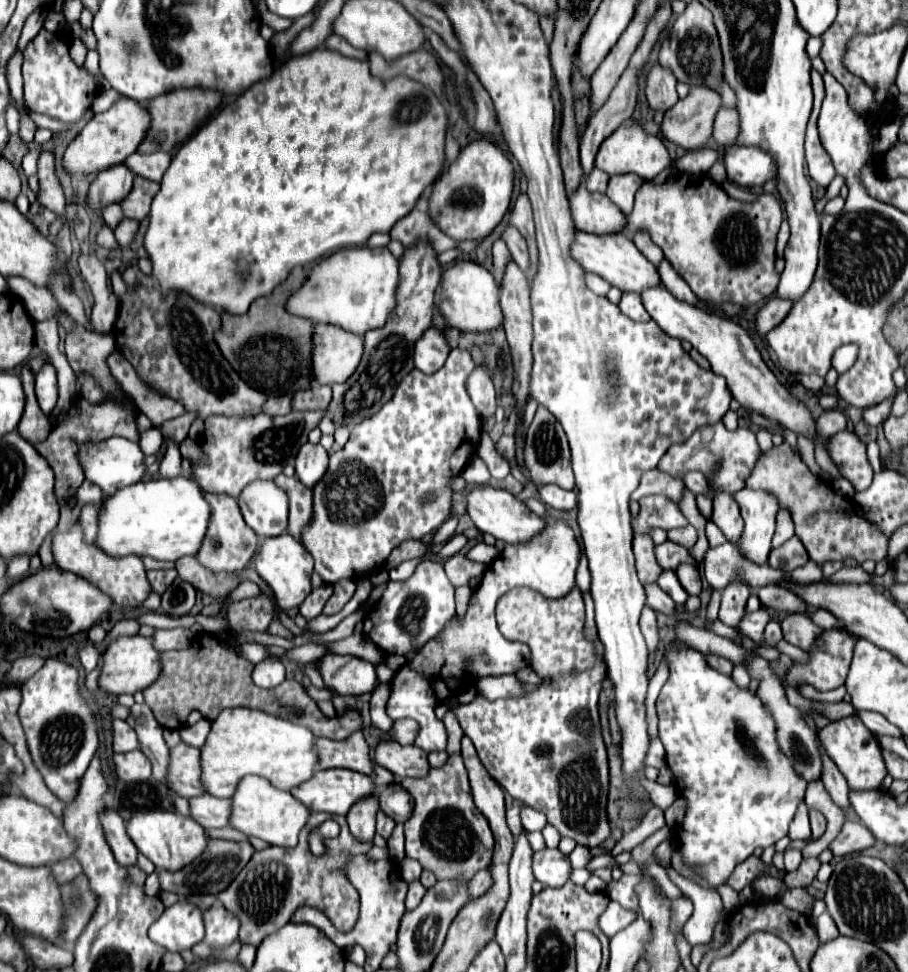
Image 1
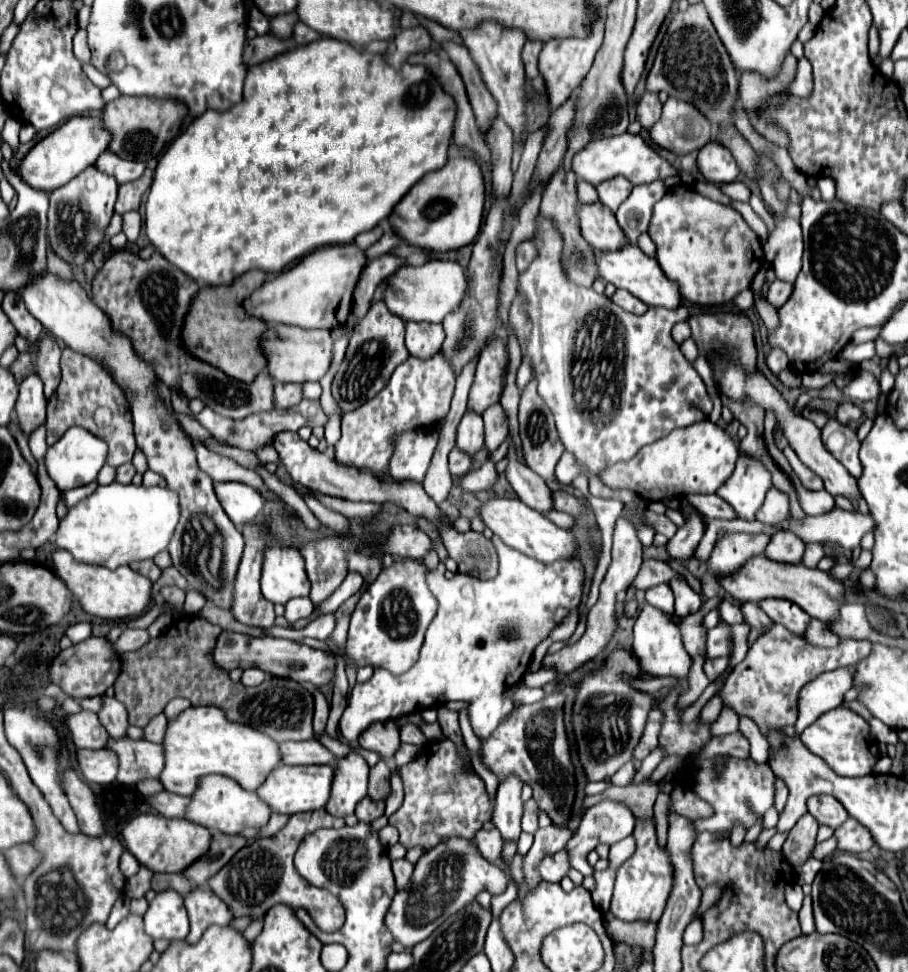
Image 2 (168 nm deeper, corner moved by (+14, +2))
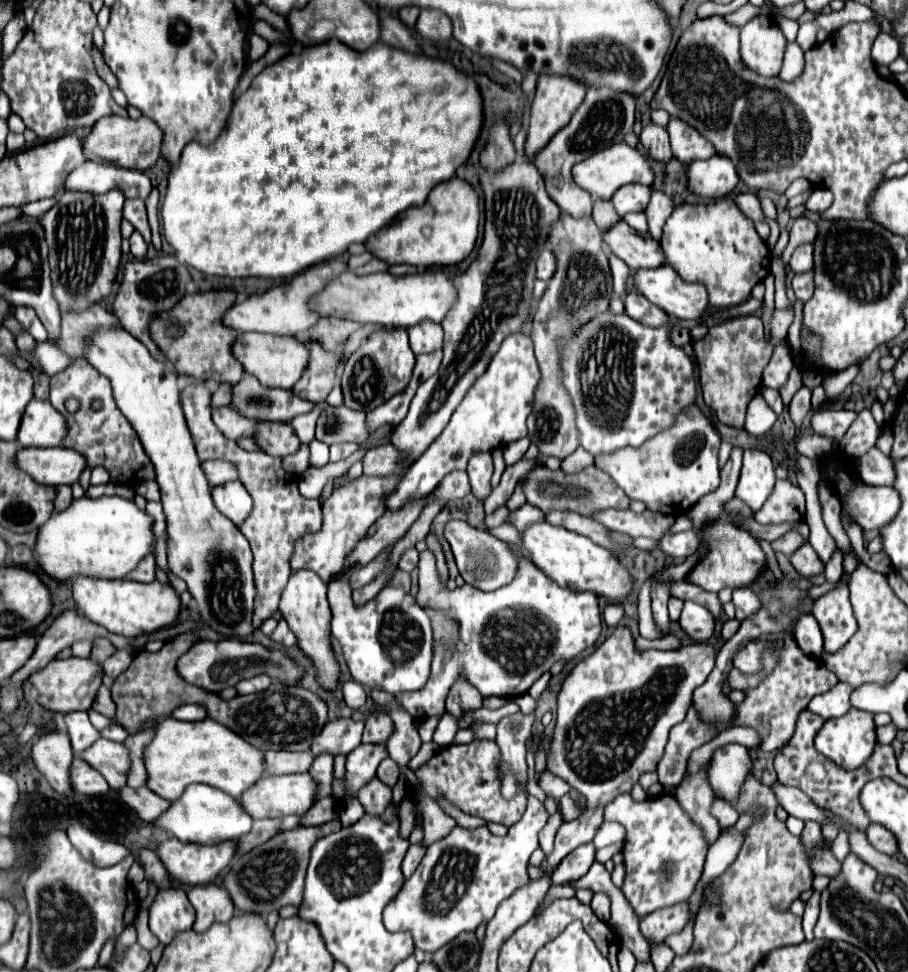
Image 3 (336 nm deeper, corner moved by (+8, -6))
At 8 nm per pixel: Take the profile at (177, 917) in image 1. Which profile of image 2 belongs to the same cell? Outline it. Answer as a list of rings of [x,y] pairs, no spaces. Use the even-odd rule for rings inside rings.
[[[175,890],[159,892],[151,902],[143,916],[145,932],[157,940],[183,940],[189,934],[187,910],[183,906],[183,896]]]

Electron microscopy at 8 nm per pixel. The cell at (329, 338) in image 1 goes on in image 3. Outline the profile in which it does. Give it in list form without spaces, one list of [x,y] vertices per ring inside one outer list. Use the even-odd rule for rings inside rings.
[[[243,332],[237,336],[233,346],[235,358],[243,364],[247,374],[259,378],[267,388],[285,388],[291,390],[299,376],[307,370],[309,364],[309,342],[301,342],[295,336],[275,336],[275,334],[255,334]]]

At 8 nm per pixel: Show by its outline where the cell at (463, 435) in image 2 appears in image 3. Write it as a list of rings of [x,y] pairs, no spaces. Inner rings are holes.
[[[475,450],[467,462],[467,474],[471,480],[473,494],[479,500],[485,500],[491,492],[491,474],[493,474],[493,462],[491,462],[491,452],[479,452]]]

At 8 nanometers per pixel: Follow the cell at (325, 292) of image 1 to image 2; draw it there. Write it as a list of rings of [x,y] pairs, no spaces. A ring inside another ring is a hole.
[[[355,244],[319,248],[301,258],[291,270],[281,272],[253,292],[243,308],[247,314],[269,324],[291,324],[301,328],[327,328],[343,326],[353,302],[355,284],[365,268],[363,250]]]

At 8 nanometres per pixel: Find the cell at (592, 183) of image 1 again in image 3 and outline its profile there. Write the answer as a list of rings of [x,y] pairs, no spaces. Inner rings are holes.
[[[593,200],[593,220],[599,230],[607,230],[619,220],[619,216],[615,208],[611,208],[609,200]]]

